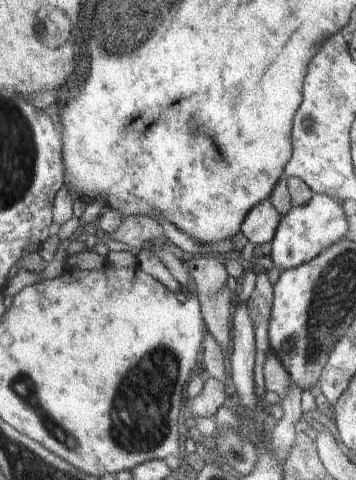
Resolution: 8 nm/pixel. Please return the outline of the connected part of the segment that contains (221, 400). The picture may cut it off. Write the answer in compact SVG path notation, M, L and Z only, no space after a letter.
M209 377L204 384L204 389L195 400L188 402L187 408L191 410L192 418L205 417L210 419L216 416L225 402L227 402L225 386L216 378Z

